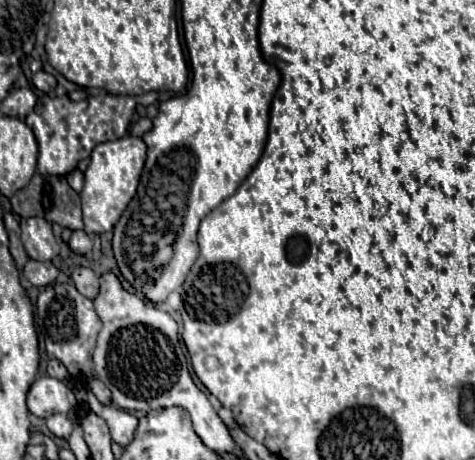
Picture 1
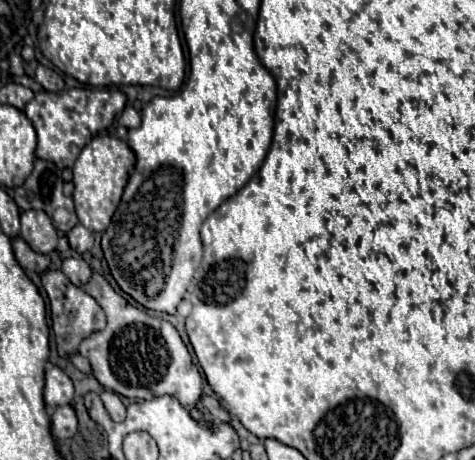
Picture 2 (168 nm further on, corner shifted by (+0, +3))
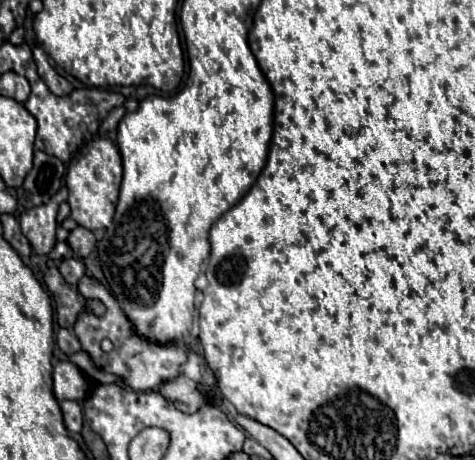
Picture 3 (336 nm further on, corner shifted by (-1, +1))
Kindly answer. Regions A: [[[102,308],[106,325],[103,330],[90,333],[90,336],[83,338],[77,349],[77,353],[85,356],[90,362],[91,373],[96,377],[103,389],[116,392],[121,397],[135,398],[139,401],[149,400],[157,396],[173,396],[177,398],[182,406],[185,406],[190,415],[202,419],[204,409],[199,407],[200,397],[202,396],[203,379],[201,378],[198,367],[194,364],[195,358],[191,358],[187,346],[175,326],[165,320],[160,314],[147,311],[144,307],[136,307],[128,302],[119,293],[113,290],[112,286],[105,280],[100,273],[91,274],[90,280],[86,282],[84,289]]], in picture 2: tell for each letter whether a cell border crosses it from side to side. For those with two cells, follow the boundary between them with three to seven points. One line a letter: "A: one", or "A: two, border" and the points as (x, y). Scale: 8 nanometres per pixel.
A: one

